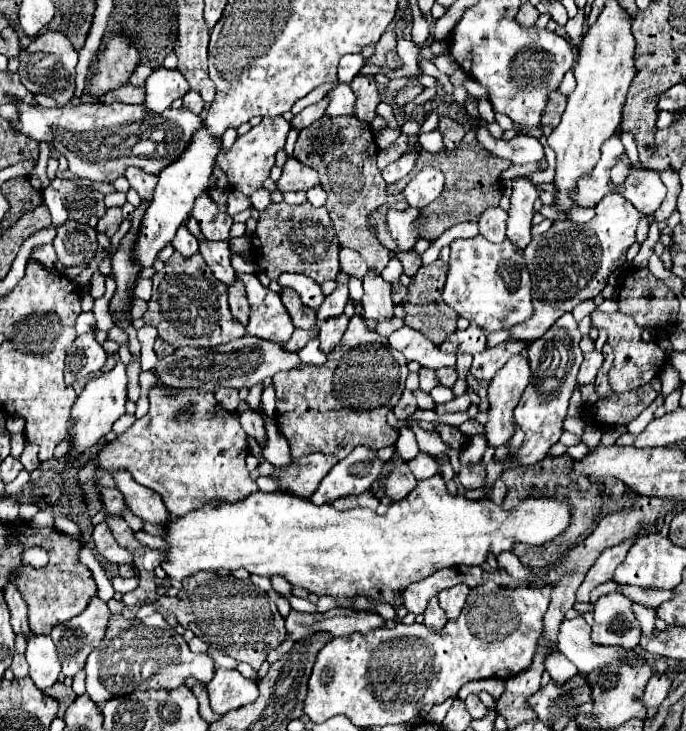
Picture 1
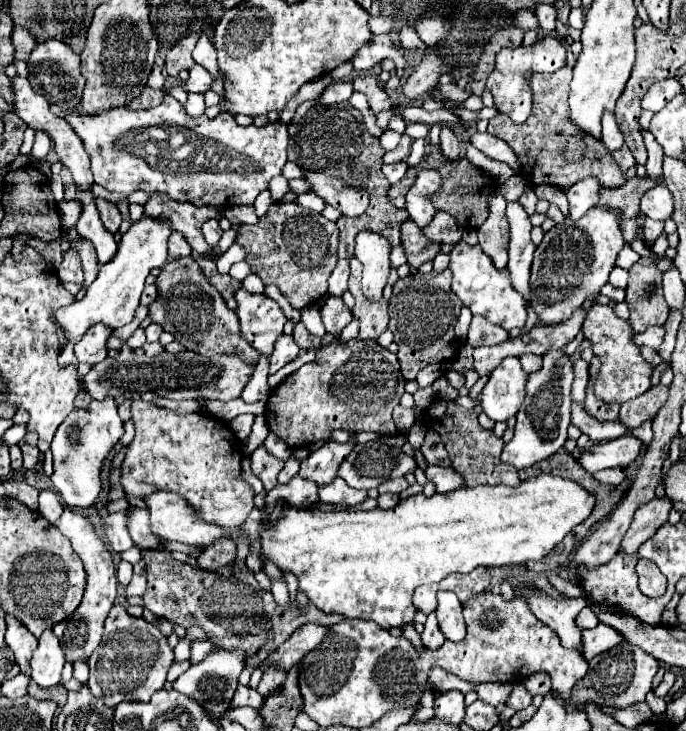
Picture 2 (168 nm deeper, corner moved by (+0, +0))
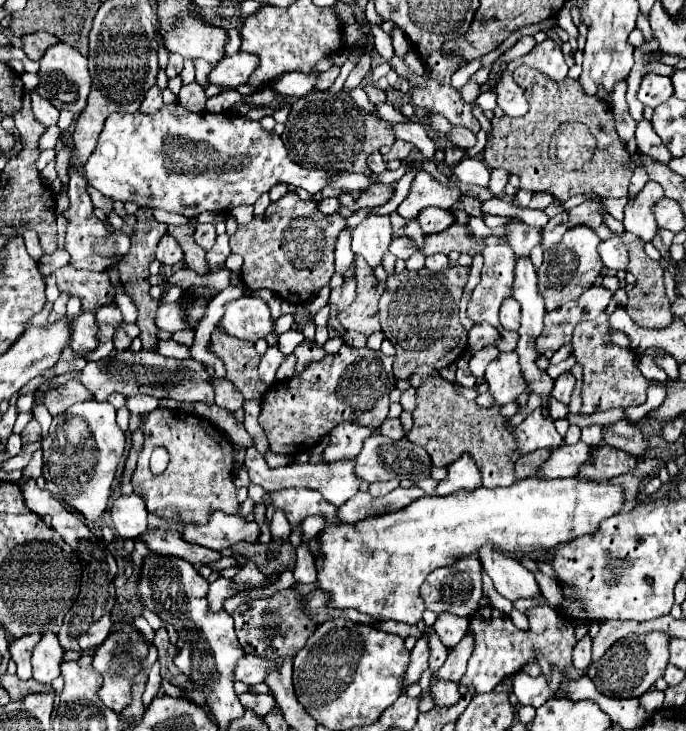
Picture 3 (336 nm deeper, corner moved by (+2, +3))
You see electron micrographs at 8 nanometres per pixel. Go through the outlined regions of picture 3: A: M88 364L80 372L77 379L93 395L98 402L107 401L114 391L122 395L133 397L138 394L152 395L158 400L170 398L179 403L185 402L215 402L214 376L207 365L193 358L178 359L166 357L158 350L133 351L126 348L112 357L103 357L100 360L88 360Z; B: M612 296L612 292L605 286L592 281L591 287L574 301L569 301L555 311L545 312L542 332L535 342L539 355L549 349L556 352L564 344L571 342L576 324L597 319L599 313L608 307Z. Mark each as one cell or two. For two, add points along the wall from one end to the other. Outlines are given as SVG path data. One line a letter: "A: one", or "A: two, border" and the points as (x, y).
A: one
B: one

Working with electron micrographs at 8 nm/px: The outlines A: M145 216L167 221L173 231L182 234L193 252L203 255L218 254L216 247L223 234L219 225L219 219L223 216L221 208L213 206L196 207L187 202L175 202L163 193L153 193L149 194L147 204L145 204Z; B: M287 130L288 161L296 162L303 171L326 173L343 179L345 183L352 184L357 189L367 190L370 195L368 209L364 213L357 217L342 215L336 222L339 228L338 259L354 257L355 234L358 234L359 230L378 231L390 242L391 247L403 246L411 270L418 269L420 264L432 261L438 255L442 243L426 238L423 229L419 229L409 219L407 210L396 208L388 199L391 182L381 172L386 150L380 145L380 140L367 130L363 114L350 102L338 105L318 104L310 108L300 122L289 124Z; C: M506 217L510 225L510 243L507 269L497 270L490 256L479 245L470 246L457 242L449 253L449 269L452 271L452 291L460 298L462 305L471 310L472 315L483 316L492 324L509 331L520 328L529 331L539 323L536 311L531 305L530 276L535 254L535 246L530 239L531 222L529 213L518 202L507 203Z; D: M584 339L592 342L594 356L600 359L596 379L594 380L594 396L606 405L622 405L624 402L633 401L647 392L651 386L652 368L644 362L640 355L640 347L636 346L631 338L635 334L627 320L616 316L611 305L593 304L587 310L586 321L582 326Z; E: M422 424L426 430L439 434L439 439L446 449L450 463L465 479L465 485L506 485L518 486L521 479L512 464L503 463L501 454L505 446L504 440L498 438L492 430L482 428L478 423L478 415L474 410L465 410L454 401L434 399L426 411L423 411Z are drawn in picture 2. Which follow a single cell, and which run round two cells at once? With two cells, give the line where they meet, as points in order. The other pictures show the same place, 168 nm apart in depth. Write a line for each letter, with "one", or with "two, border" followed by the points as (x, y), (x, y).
A: two, border (218, 219), (208, 219), (200, 229), (203, 239), (215, 248)
B: two, border (409, 219), (400, 227), (399, 242), (401, 244)
C: two, border (507, 269), (506, 272), (509, 276), (510, 284), (525, 302), (526, 319), (522, 329)
D: one
E: one

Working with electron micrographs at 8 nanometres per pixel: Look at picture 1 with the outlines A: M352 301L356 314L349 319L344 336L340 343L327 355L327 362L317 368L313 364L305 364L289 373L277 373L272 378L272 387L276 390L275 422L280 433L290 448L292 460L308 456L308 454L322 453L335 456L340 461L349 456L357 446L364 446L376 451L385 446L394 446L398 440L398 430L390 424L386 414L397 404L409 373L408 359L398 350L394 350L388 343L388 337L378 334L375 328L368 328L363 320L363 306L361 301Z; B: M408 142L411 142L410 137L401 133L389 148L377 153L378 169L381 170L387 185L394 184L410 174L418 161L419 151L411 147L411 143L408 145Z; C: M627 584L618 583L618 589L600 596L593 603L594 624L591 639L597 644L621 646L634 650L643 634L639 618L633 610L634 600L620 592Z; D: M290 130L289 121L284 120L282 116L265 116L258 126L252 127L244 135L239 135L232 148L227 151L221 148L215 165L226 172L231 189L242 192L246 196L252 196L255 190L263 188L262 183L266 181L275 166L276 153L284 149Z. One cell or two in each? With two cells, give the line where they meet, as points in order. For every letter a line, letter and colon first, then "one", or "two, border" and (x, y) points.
A: one
B: two, border (410, 146), (396, 159), (381, 170)
C: one
D: one

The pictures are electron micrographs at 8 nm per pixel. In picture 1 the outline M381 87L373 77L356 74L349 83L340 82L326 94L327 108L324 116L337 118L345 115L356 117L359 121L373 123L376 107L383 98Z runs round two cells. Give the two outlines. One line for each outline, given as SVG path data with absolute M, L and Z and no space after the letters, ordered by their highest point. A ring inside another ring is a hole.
M356 74L349 85L356 98L351 116L368 124L373 123L377 117L376 107L383 98L382 92L378 94L381 87L376 84L373 77L362 76L362 74Z
M340 82L326 94L327 108L324 116L337 118L345 115L352 115L355 104L354 91L350 89L349 83Z

